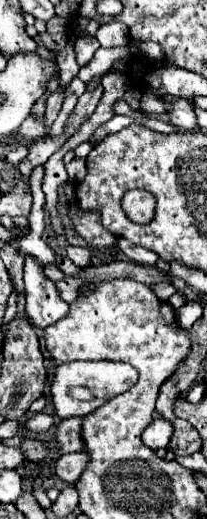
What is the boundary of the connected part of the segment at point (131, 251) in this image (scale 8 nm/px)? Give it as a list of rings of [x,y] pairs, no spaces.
[[[120,237],[120,239],[116,239],[116,241],[118,241],[116,247],[122,249],[124,255],[126,255],[128,259],[132,259],[134,263],[154,265],[154,263],[158,261],[158,255],[156,255],[154,251],[150,251],[150,249],[144,249],[144,247],[140,247],[140,245],[134,245],[132,241],[128,241],[128,239],[124,239],[124,237]]]

